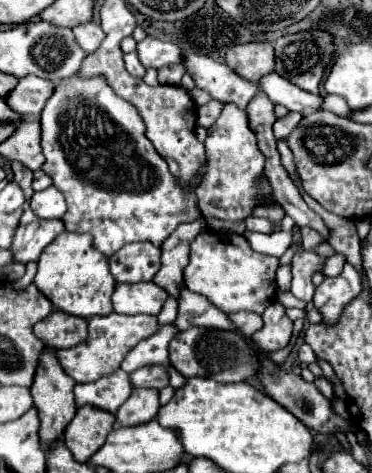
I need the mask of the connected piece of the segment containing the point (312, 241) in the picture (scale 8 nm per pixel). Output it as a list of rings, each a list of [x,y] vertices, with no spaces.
[[[302,227],[302,236],[304,236],[304,250],[312,250],[323,241],[323,238],[312,228]]]

